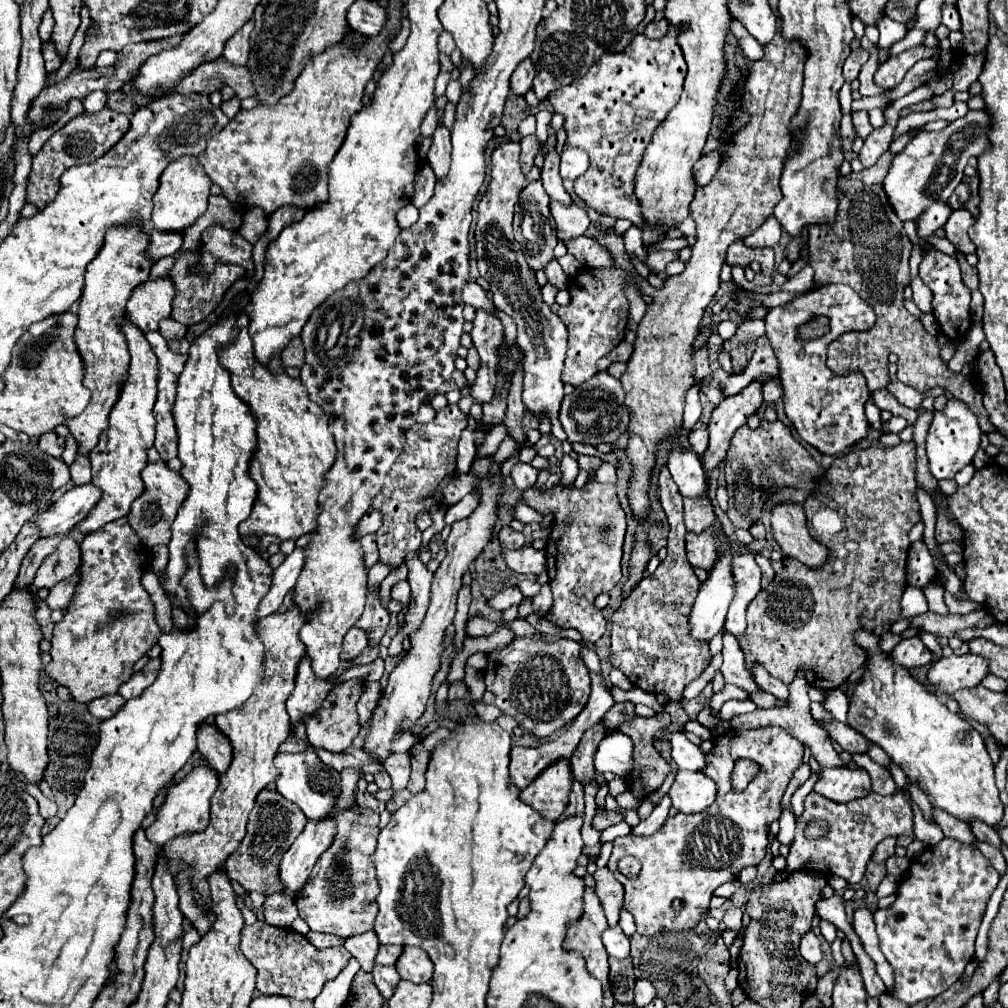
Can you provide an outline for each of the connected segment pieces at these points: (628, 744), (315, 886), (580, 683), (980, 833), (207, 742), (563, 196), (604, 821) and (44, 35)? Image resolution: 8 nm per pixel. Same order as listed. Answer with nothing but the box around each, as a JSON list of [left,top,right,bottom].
[[594,731,632,777],[296,805,380,939],[482,637,590,737],[968,819,1000,847],[196,723,232,775],[540,149,572,203],[592,809,624,831],[40,9,54,43]]

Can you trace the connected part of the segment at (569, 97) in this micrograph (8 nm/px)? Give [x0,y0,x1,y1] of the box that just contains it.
[548,25,686,227]

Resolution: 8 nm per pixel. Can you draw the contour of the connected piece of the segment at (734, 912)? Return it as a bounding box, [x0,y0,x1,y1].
[722,907,742,931]

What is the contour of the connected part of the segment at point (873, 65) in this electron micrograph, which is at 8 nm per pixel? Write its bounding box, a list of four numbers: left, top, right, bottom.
[858,37,888,97]

